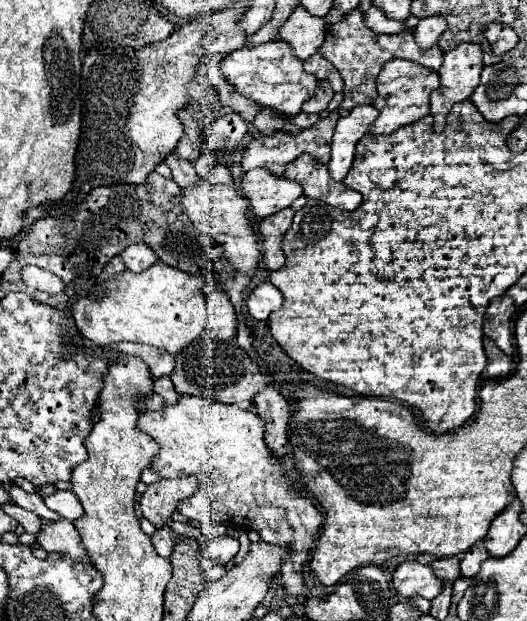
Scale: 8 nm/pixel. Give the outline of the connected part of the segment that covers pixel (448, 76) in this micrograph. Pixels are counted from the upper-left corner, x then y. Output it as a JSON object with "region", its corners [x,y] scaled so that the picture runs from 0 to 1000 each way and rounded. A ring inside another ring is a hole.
{"region":[[[873,71],[858,84],[843,87],[843,100],[831,113],[835,138],[820,151],[816,184],[824,190],[824,213],[839,213],[846,203],[846,184],[858,167],[888,161],[911,132],[915,84],[907,71]]]}

